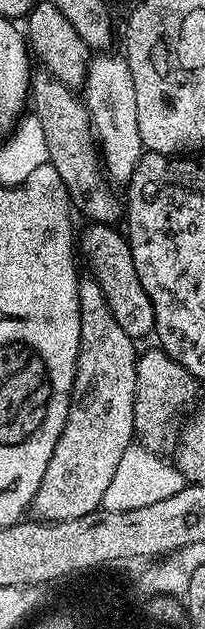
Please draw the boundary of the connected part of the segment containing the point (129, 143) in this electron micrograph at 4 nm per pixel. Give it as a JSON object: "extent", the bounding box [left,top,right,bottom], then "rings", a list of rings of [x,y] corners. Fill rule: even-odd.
{"extent":[83,53,143,185],"rings":[[[101,53],[90,58],[89,71],[85,74],[83,102],[93,126],[93,137],[106,176],[114,184],[125,185],[131,173],[135,173],[135,165],[142,157],[143,148],[139,137],[139,116],[135,109],[135,81],[131,81],[131,69],[124,54],[113,54]]]}

